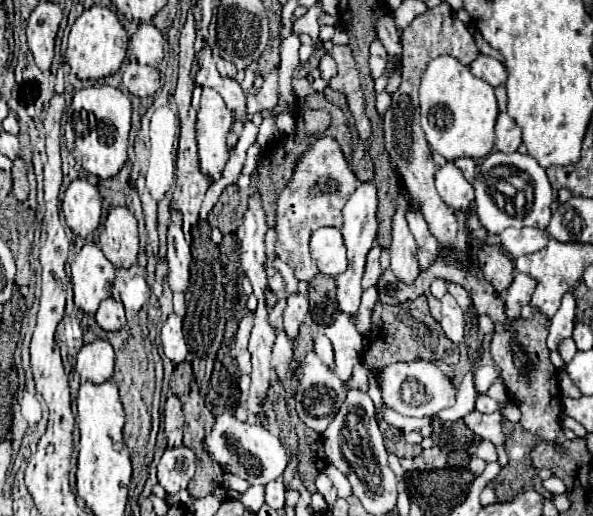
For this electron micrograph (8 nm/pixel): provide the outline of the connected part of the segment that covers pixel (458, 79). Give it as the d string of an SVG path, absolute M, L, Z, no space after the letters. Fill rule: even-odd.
M438 56L428 62L420 82L420 112L422 112L422 130L426 134L430 148L442 154L446 160L456 160L462 156L484 158L494 148L494 124L500 114L494 88L486 80L476 78L468 66L460 64L452 56Z

